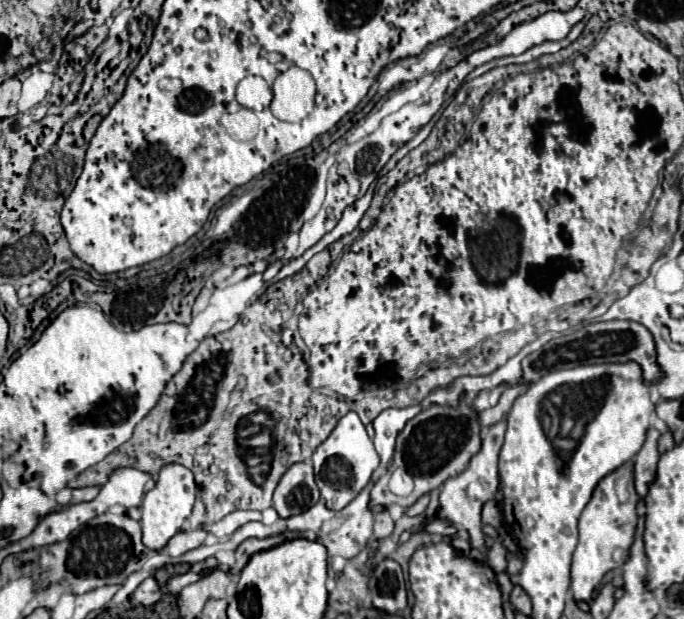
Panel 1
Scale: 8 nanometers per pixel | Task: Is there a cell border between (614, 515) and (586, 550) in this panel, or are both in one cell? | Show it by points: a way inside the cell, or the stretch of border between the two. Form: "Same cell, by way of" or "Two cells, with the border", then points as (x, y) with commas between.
Same cell, by way of (602, 531)

